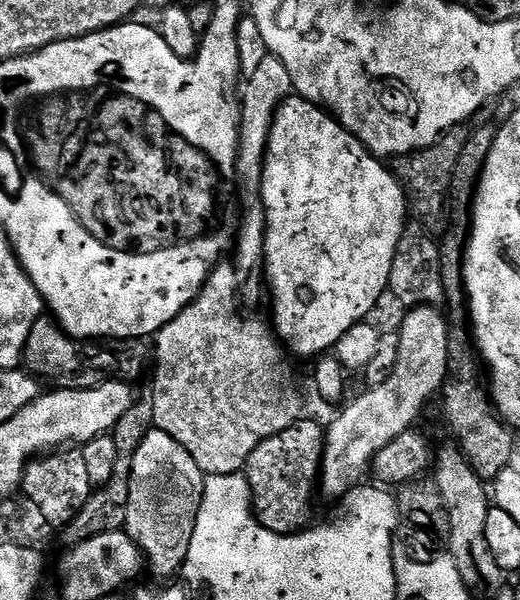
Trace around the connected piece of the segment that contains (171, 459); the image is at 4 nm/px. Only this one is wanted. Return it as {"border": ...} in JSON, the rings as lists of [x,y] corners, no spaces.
{"border":[[[152,428],[144,436],[140,448],[136,448],[130,473],[124,529],[130,539],[142,549],[145,565],[156,577],[173,579],[181,571],[188,556],[188,548],[192,545],[192,532],[196,532],[196,520],[200,516],[206,480],[207,475],[203,474],[200,464],[196,464],[190,453],[180,444],[176,444],[176,440],[168,436],[168,432]]]}

